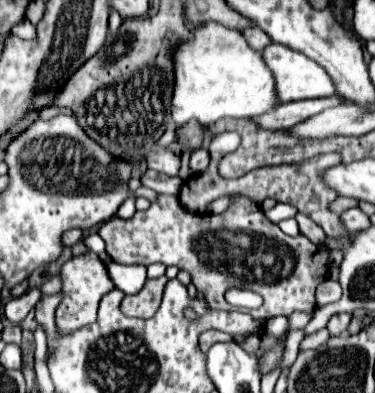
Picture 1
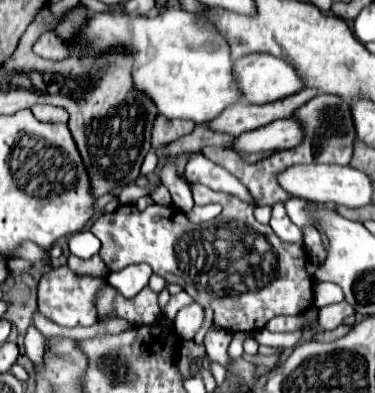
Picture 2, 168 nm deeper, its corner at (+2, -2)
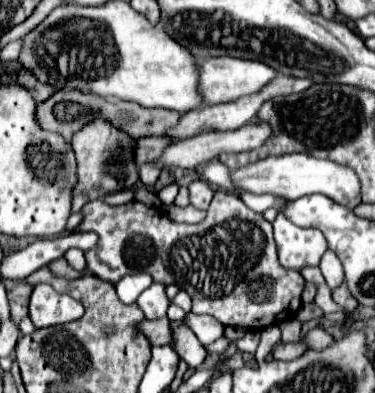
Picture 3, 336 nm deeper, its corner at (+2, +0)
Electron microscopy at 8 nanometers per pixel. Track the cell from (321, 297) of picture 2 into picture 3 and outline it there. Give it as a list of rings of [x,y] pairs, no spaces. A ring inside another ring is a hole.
[[[328,250],[324,256],[322,256],[322,260],[320,260],[320,270],[322,270],[322,274],[324,274],[324,278],[326,278],[326,282],[328,282],[328,286],[334,290],[342,280],[344,280],[344,270],[342,270],[342,262],[338,260],[338,256],[332,252],[332,250]]]

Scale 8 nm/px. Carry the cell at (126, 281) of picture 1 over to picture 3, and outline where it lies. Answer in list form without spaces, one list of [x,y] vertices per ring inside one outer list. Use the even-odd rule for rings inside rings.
[[[138,272],[138,274],[130,274],[130,276],[124,276],[118,284],[116,284],[116,292],[118,292],[118,298],[124,302],[124,304],[130,304],[130,302],[136,302],[136,298],[152,284],[152,276],[146,274],[146,272]]]

